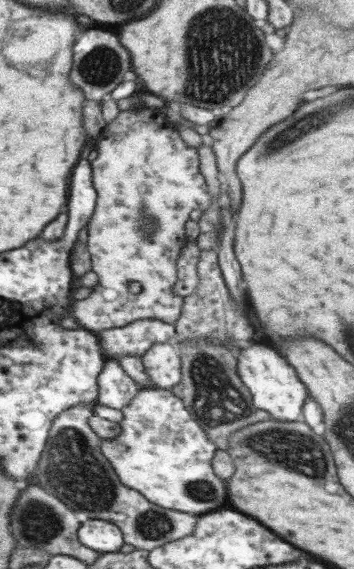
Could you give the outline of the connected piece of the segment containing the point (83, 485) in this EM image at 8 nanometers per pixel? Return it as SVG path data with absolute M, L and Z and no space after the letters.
M75 405L57 417L49 430L45 446L47 449L43 450L38 461L39 473L35 473L37 483L43 485L47 493L63 497L67 505L71 505L71 509L87 511L89 519L101 519L119 525L119 529L123 529L123 537L127 537L127 545L132 545L135 549L148 552L163 544L190 536L197 527L197 517L172 509L163 509L163 506L147 501L137 491L128 489L117 481L118 476L113 466L102 454L101 439L90 429L89 420L92 415L92 407Z

